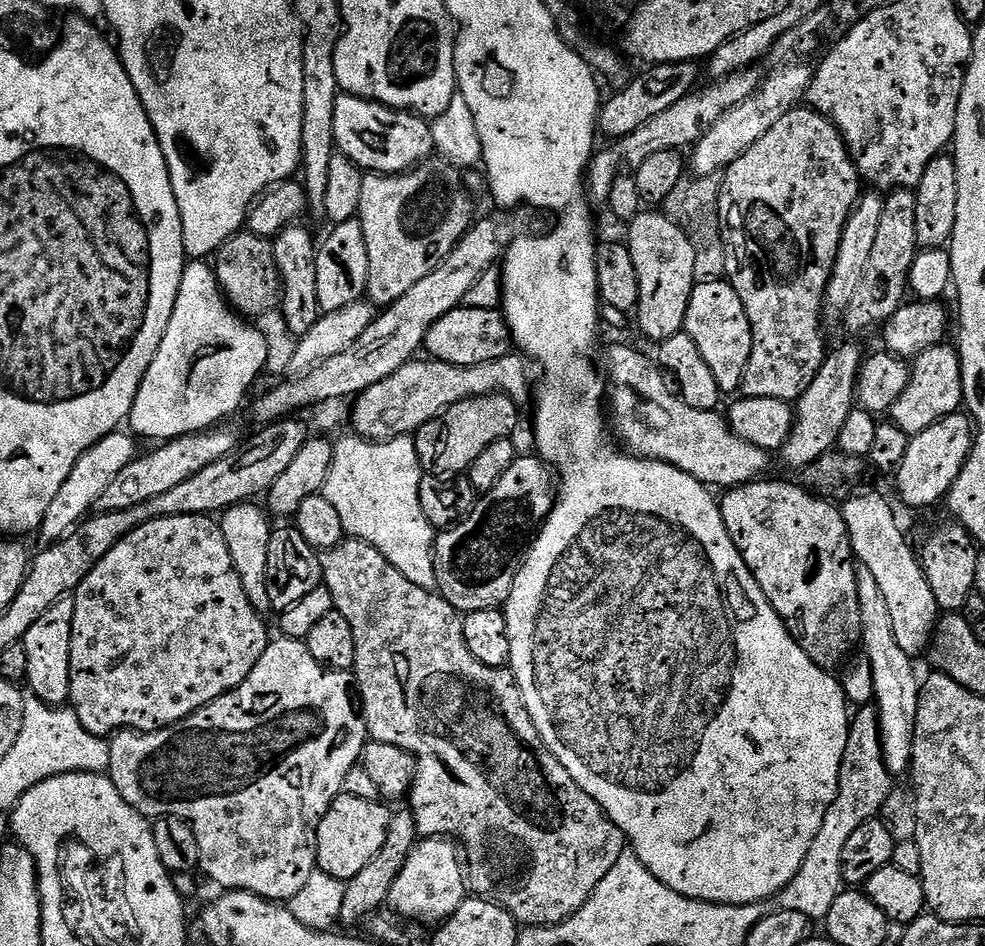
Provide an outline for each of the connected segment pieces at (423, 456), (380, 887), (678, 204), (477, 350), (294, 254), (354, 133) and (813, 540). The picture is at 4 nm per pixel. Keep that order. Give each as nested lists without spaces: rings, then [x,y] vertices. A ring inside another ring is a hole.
[[[503,394],[471,396],[450,406],[438,418],[426,422],[414,433],[420,467],[433,476],[458,476],[467,473],[468,467],[490,446],[490,442],[509,439],[516,428],[517,401]]]
[[[404,810],[400,813],[397,811],[386,830],[386,842],[382,842],[382,850],[378,850],[378,854],[374,854],[374,858],[370,858],[370,862],[366,862],[366,866],[362,866],[362,870],[358,870],[356,877],[346,883],[346,898],[342,901],[340,914],[340,924],[348,927],[345,929],[355,929],[352,928],[355,924],[375,917],[379,913],[376,911],[387,905],[390,886],[394,886],[394,878],[398,878],[406,858],[412,853],[412,849],[416,847],[417,843],[418,833],[411,811]]]
[[[719,175],[685,178],[674,186],[670,198],[666,198],[662,205],[663,211],[683,230],[686,238],[690,238],[690,246],[694,246],[694,278],[697,284],[725,279],[726,246],[722,242],[718,210],[720,182]]]
[[[461,306],[450,310],[450,314],[442,314],[442,318],[430,326],[424,339],[423,351],[433,360],[469,368],[507,356],[512,347],[512,334],[497,309]]]
[[[297,222],[289,228],[283,228],[272,240],[274,262],[278,262],[280,275],[279,310],[285,316],[286,324],[296,338],[306,335],[322,315],[318,302],[318,266],[316,265],[318,240],[312,237],[310,229],[303,228],[302,225],[303,223]]]
[[[341,94],[334,106],[334,138],[339,155],[350,158],[365,173],[386,176],[423,164],[435,146],[432,124],[425,117],[347,94]]]
[[[761,478],[753,480],[751,484],[739,484],[736,488],[727,489],[718,500],[720,513],[722,514],[722,522],[726,522],[726,530],[734,542],[738,554],[742,554],[742,558],[746,562],[750,574],[758,582],[762,594],[766,594],[770,606],[782,618],[782,622],[787,626],[789,634],[798,642],[798,646],[802,646],[804,653],[806,653],[819,668],[836,670],[843,656],[850,655],[855,648],[857,651],[858,645],[860,644],[860,635],[862,634],[862,626],[860,625],[862,622],[862,610],[858,610],[857,565],[852,561],[853,552],[851,548],[851,538],[848,536],[846,522],[843,520],[841,509],[837,507],[833,501],[812,495],[807,488],[801,486],[799,483],[796,483],[797,485],[787,484],[784,480],[768,479],[769,478]]]

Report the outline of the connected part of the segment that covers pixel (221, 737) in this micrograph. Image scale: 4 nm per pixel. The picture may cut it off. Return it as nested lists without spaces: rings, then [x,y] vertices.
[[[276,638],[269,643],[267,650],[258,658],[254,670],[232,692],[219,696],[205,708],[199,708],[185,720],[179,720],[169,728],[159,728],[157,732],[134,732],[121,730],[111,737],[108,749],[110,762],[107,775],[111,776],[118,794],[134,806],[146,818],[173,816],[185,820],[194,830],[194,838],[198,838],[200,851],[199,871],[205,872],[216,884],[221,884],[224,890],[239,890],[252,892],[263,900],[287,902],[306,886],[310,874],[318,870],[316,862],[316,835],[322,818],[330,810],[337,796],[344,791],[346,774],[361,763],[364,755],[364,745],[368,743],[368,724],[364,721],[361,705],[358,703],[356,677],[352,672],[335,672],[333,668],[324,668],[310,654],[307,643],[303,640]]]

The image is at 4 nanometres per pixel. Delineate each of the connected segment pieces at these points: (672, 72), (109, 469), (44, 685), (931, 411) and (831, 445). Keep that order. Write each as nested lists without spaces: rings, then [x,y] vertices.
[[[689,62],[686,64],[657,64],[649,67],[635,77],[631,84],[624,88],[613,91],[612,97],[603,101],[600,109],[598,128],[608,138],[619,138],[638,130],[642,122],[650,122],[654,114],[662,114],[662,110],[670,110],[674,102],[678,102],[683,96],[688,95],[697,87],[696,79],[702,76],[702,68],[699,63]]]
[[[117,430],[106,438],[100,439],[86,454],[78,458],[74,470],[70,470],[70,478],[62,482],[62,490],[58,490],[54,502],[50,502],[50,510],[46,510],[46,518],[40,524],[39,535],[45,536],[45,541],[55,542],[64,539],[77,524],[81,523],[95,509],[96,502],[106,486],[118,478],[124,467],[136,459],[137,441],[129,434],[122,434],[123,431]]]
[[[71,595],[62,597],[30,630],[26,630],[22,641],[26,650],[26,662],[28,663],[27,687],[30,686],[31,695],[42,702],[53,706],[64,706],[69,703],[70,694],[70,638],[74,630],[74,606],[75,599]]]
[[[945,342],[930,346],[930,350],[926,350],[911,361],[912,373],[906,390],[902,390],[902,398],[894,402],[890,413],[891,423],[897,424],[909,438],[934,426],[934,422],[961,411],[964,403],[962,366],[959,351],[953,345],[951,348],[950,344]]]
[[[844,344],[825,355],[822,366],[810,382],[808,389],[803,392],[794,404],[794,419],[792,433],[784,443],[782,455],[790,467],[802,470],[814,462],[814,458],[822,458],[822,454],[833,451],[837,447],[842,426],[846,418],[850,418],[852,409],[857,403],[856,384],[860,380],[860,365],[866,359],[856,344]]]

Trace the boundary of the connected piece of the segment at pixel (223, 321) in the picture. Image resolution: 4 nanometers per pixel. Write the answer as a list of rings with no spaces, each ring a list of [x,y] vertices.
[[[189,263],[182,274],[170,326],[132,407],[130,425],[137,437],[167,442],[227,421],[231,412],[239,410],[248,387],[265,371],[266,338],[255,323],[245,322],[233,311],[220,291],[215,271],[206,265]]]

